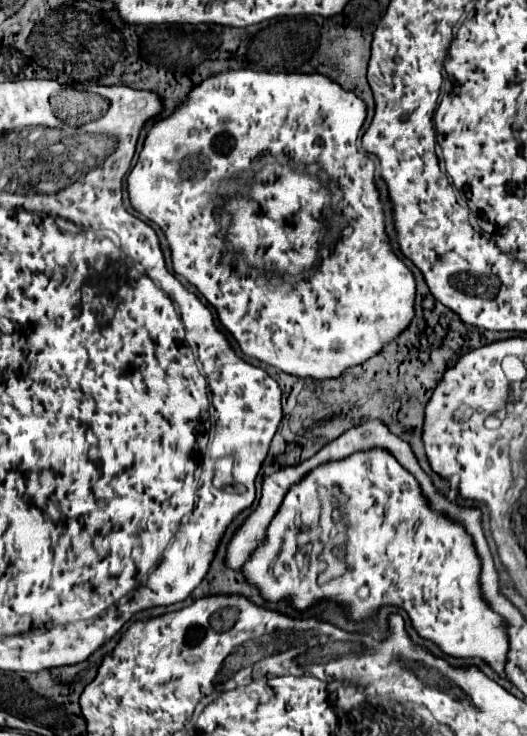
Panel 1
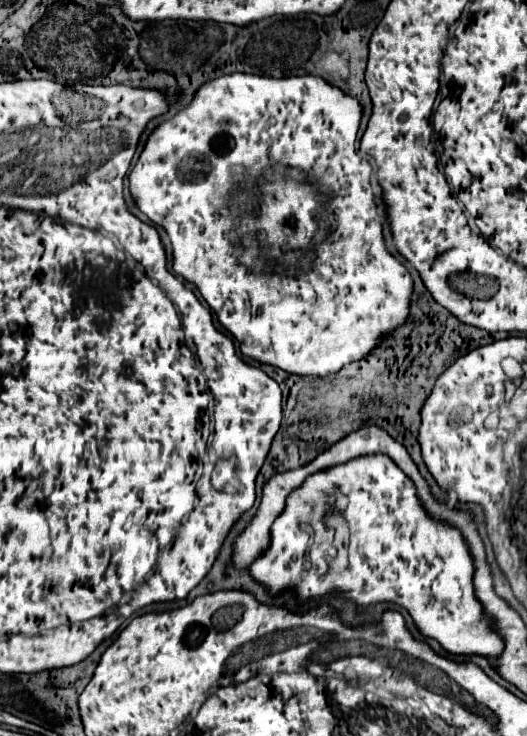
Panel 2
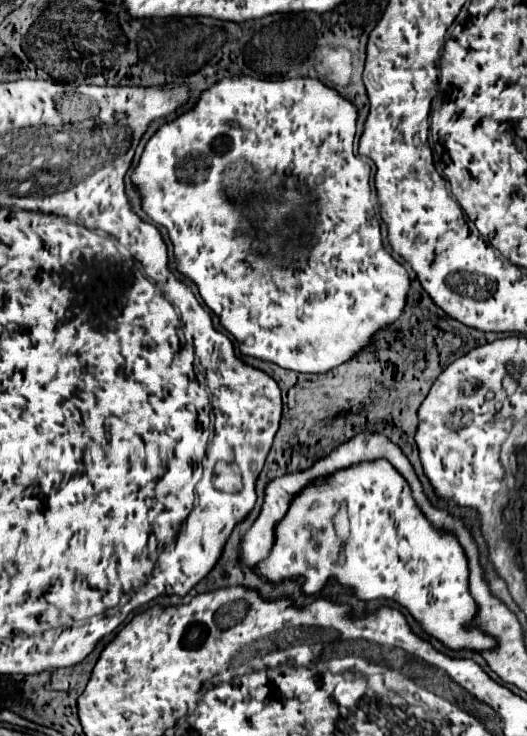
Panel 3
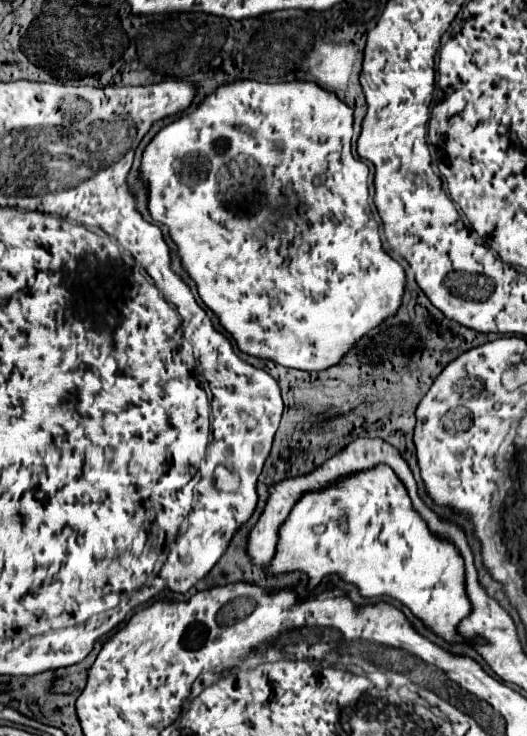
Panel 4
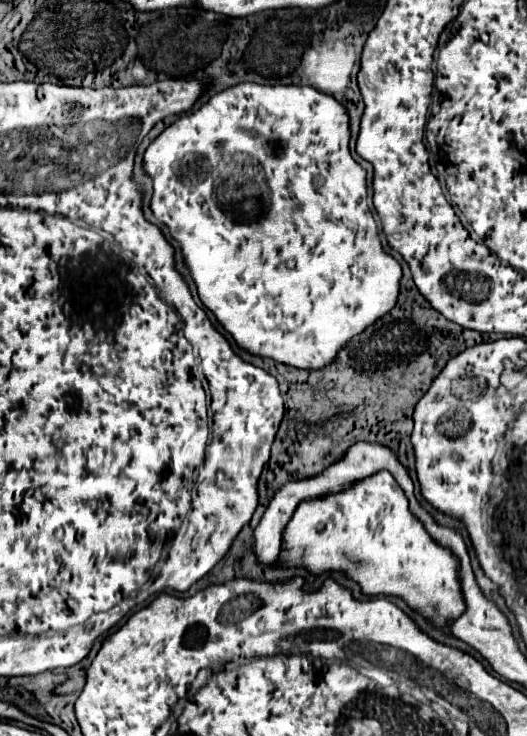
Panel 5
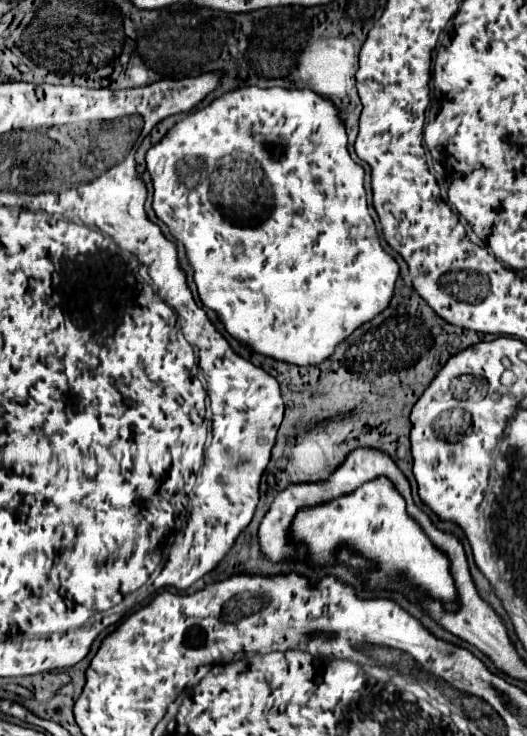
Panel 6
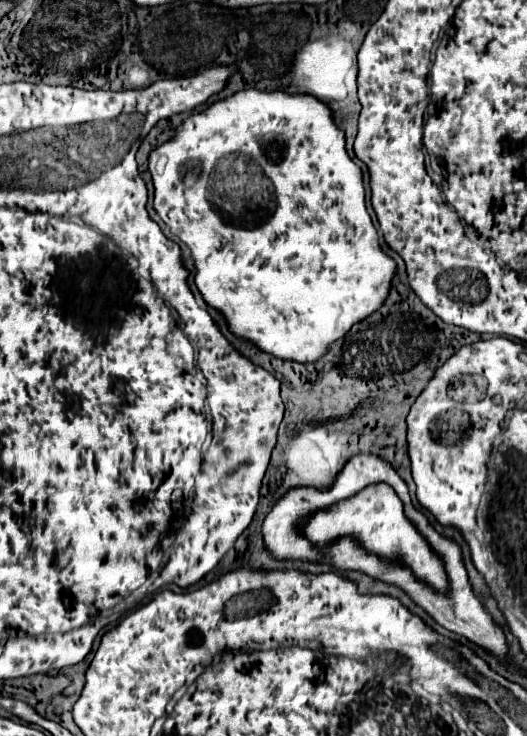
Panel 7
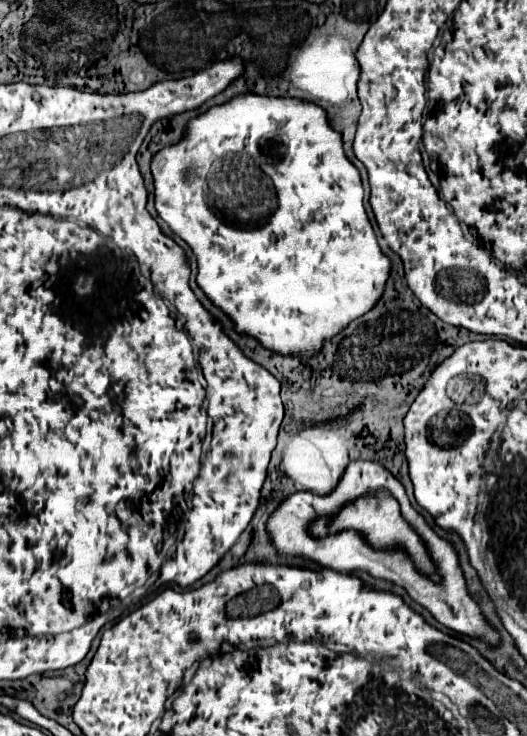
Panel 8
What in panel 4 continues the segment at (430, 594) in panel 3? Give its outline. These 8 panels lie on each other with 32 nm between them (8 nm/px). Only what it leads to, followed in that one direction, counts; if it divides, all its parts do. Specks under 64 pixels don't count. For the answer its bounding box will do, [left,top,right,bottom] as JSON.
[264,464,484,644]

